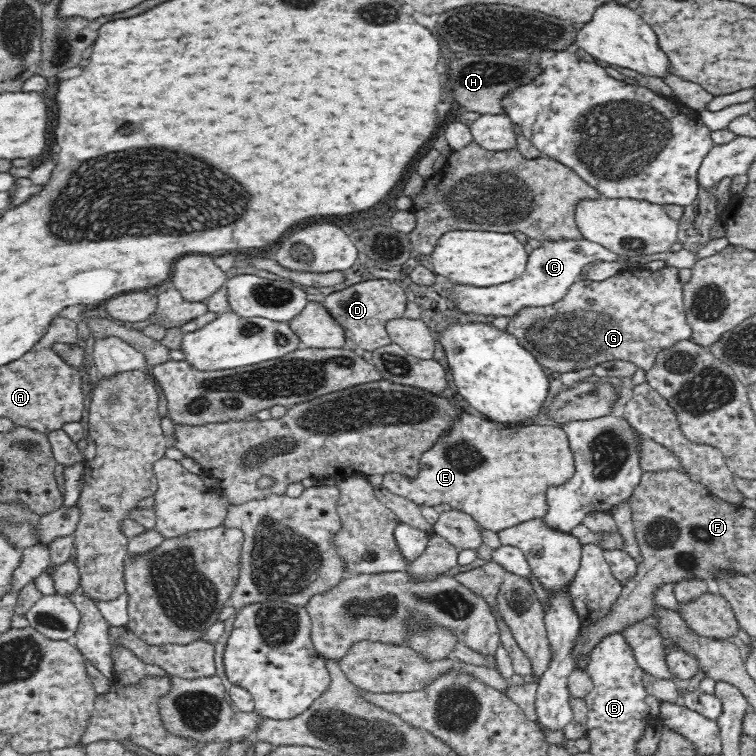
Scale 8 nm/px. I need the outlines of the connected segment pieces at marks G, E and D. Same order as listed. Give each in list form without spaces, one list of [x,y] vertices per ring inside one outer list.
[[[665,266],[659,270],[626,268],[606,280],[577,280],[562,300],[555,305],[528,308],[510,318],[506,331],[516,337],[540,366],[554,372],[567,373],[594,366],[606,361],[624,360],[647,371],[664,349],[682,340],[690,339],[691,326],[683,303],[679,268]]]
[[[462,409],[456,416],[449,430],[421,455],[416,479],[408,482],[406,476],[388,472],[383,474],[381,487],[420,506],[446,507],[471,514],[476,522],[496,533],[535,518],[542,519],[549,509],[548,493],[558,486],[567,485],[575,473],[576,454],[563,428],[532,424],[520,430],[500,430],[496,423],[482,420]]]
[[[369,279],[354,284],[346,290],[331,291],[321,302],[334,320],[344,329],[344,346],[354,352],[379,349],[392,343],[387,333],[387,322],[404,317],[406,293],[396,282],[388,279]]]

